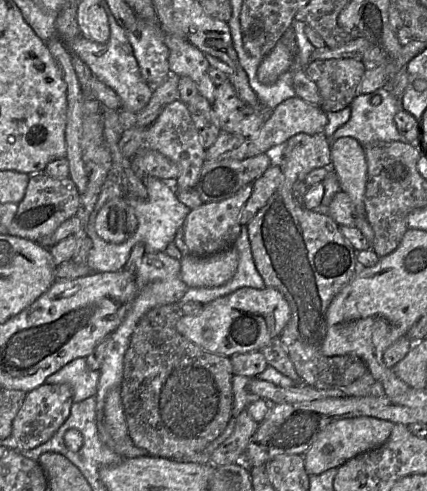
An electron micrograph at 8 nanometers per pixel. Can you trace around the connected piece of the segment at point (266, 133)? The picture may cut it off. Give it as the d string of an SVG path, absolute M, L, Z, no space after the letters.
M299 97L289 98L268 112L266 121L257 134L247 138L247 157L282 147L299 133L324 133L328 123L326 113Z

